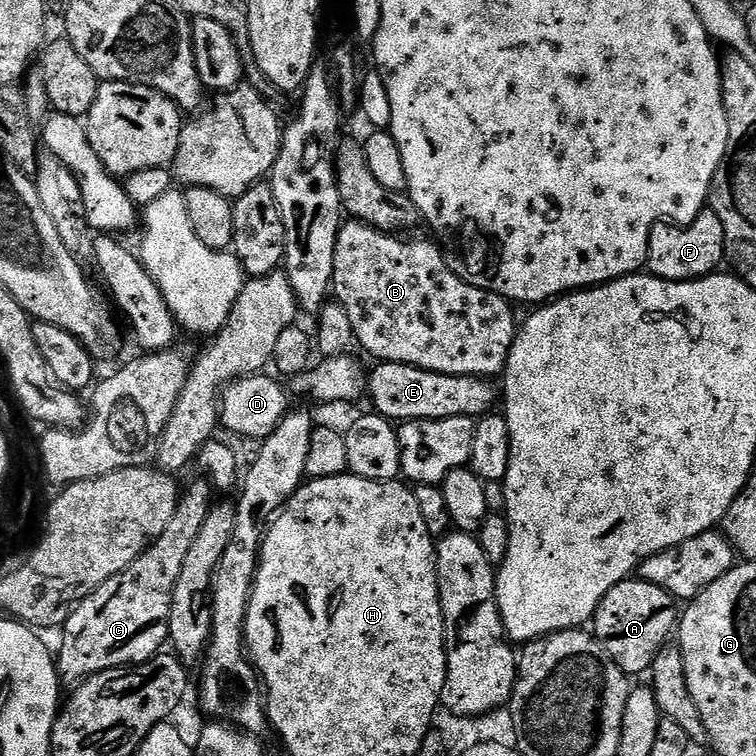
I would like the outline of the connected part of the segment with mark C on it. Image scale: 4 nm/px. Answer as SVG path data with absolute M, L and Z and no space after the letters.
M201 478L197 484L192 484L180 497L176 505L174 518L170 518L170 526L162 530L162 534L149 544L146 551L126 570L114 574L91 596L87 596L82 603L77 604L70 614L70 618L62 625L64 637L60 640L60 656L58 652L58 671L65 681L83 682L90 676L97 676L100 672L109 672L111 668L126 668L138 664L146 664L158 655L160 648L169 643L168 619L172 605L172 591L178 582L178 574L182 574L182 562L186 562L186 553L194 538L202 531L202 522L206 522L206 514L214 503L214 489L207 479Z

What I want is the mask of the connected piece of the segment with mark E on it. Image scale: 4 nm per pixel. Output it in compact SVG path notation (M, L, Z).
M383 362L375 365L373 372L366 376L366 396L372 399L372 404L377 413L385 416L393 422L407 422L410 420L445 420L446 418L458 418L470 416L479 418L487 416L498 404L498 388L491 379L479 376L451 376L450 374L438 374L430 370L415 368L409 364L386 364Z

